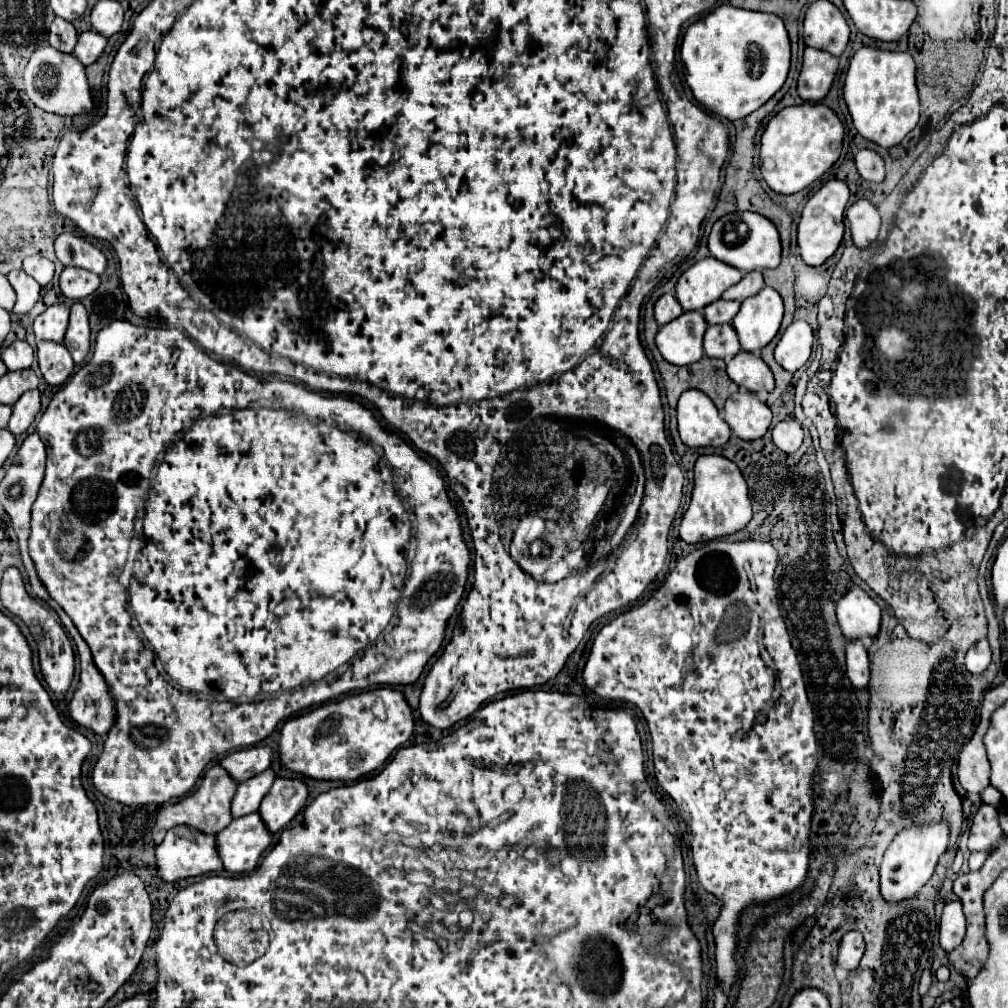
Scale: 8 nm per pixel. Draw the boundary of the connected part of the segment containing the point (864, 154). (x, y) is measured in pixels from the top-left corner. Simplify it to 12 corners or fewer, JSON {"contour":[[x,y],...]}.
{"contour":[[862,149],[854,161],[862,179],[880,183],[884,159]]}

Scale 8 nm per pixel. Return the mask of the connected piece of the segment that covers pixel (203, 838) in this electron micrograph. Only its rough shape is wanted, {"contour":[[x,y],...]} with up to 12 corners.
{"contour":[[174,827],[156,847],[158,875],[178,881],[224,865],[216,835]]}

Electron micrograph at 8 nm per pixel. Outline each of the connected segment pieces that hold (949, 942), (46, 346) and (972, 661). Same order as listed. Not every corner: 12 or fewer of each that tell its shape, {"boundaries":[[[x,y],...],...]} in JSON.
{"boundaries":[[[958,899],[942,909],[940,945],[956,949],[966,935],[966,917]],[[38,343],[38,365],[48,385],[64,385],[74,361],[62,343]],[[986,639],[968,649],[964,665],[980,675],[992,661]]]}

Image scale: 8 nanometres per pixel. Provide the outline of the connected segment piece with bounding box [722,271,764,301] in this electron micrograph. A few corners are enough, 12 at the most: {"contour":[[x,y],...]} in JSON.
{"contour":[[760,271],[746,273],[724,291],[724,299],[744,301],[764,287]]}

